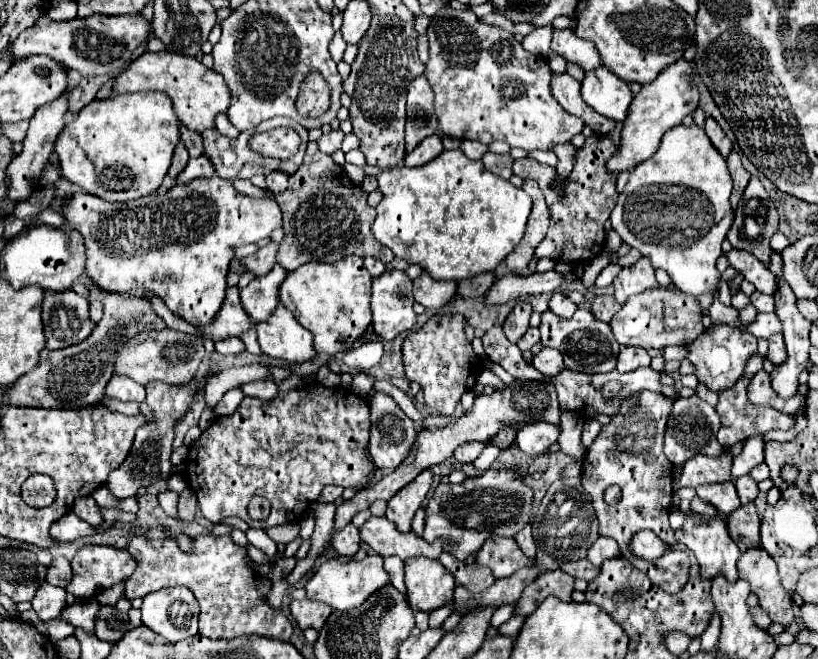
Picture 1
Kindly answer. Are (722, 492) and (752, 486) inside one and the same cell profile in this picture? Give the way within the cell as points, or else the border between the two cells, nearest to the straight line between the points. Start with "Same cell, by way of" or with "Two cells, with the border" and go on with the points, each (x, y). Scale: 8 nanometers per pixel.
Two cells, with the border (734, 479), (736, 491), (739, 495), (741, 505)

